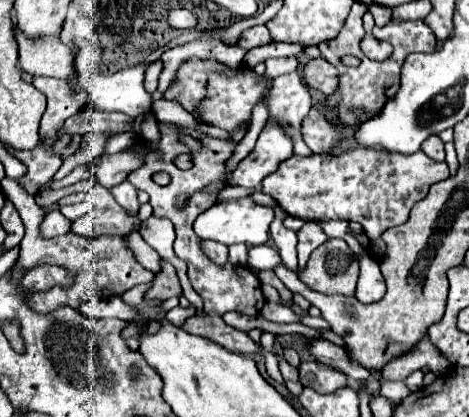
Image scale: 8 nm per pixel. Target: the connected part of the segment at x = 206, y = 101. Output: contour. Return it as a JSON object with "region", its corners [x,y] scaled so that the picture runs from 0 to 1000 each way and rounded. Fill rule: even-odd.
{"region":[[[507,161],[499,170],[499,180],[448,170],[439,218],[443,218],[443,228],[418,257],[418,271],[431,285],[431,295],[456,300],[456,305],[469,305],[482,314],[503,314],[512,305],[525,305],[525,314],[529,314],[542,252],[567,247],[571,285],[584,295],[597,295],[597,305],[606,305],[606,314],[614,314],[614,324],[623,324],[627,367],[661,372],[657,348],[648,343],[648,333],[640,333],[640,295],[657,276],[665,242],[661,242],[657,209],[644,199],[644,185],[635,175],[601,180],[588,189],[567,189],[563,180],[546,180],[546,170],[533,161]]]}

